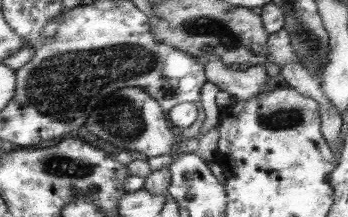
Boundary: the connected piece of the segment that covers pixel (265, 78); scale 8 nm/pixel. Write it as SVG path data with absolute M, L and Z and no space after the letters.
M211 49L205 51L204 64L208 81L215 83L222 91L228 91L236 100L248 101L269 91L269 76L264 66L231 69Z

